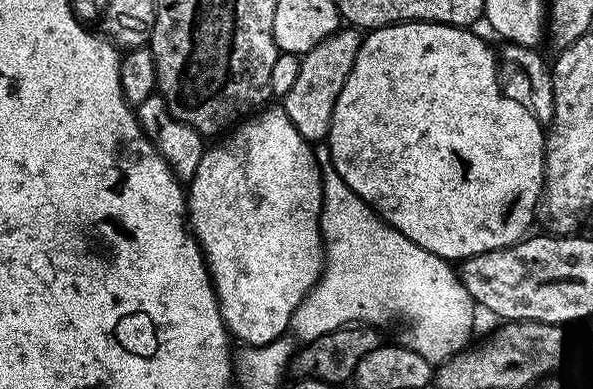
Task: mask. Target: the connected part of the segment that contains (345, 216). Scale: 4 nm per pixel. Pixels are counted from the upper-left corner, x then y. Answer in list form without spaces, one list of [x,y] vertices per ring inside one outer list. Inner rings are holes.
[[[326,145],[315,147],[315,160],[323,176],[323,212],[319,214],[319,224],[323,230],[325,262],[323,276],[293,313],[290,330],[294,338],[311,343],[317,337],[325,337],[325,333],[333,333],[338,327],[380,325],[403,318],[411,326],[405,343],[413,349],[413,353],[421,353],[421,357],[433,365],[458,355],[472,342],[471,330],[475,327],[477,312],[477,304],[473,297],[469,297],[469,289],[465,289],[459,279],[458,270],[448,260],[421,249],[421,245],[409,241],[405,233],[393,229],[379,218],[364,199],[357,197],[357,193],[341,181],[337,169],[331,164],[331,150]]]

